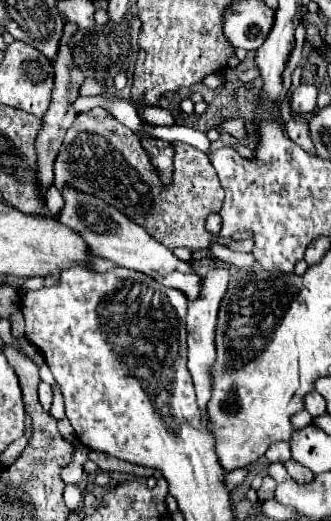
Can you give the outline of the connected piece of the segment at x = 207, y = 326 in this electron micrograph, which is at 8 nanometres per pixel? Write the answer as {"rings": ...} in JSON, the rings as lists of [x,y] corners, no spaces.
{"rings":[[[218,265],[212,271],[208,271],[204,279],[204,287],[200,289],[200,295],[196,303],[188,301],[188,315],[186,315],[186,327],[188,327],[188,371],[194,379],[194,389],[198,395],[198,405],[206,415],[206,403],[212,391],[212,381],[210,381],[210,367],[216,359],[216,349],[214,349],[214,329],[216,329],[216,317],[218,317],[218,307],[222,301],[222,295],[226,293],[228,279],[230,279],[230,267],[228,265]]]}

